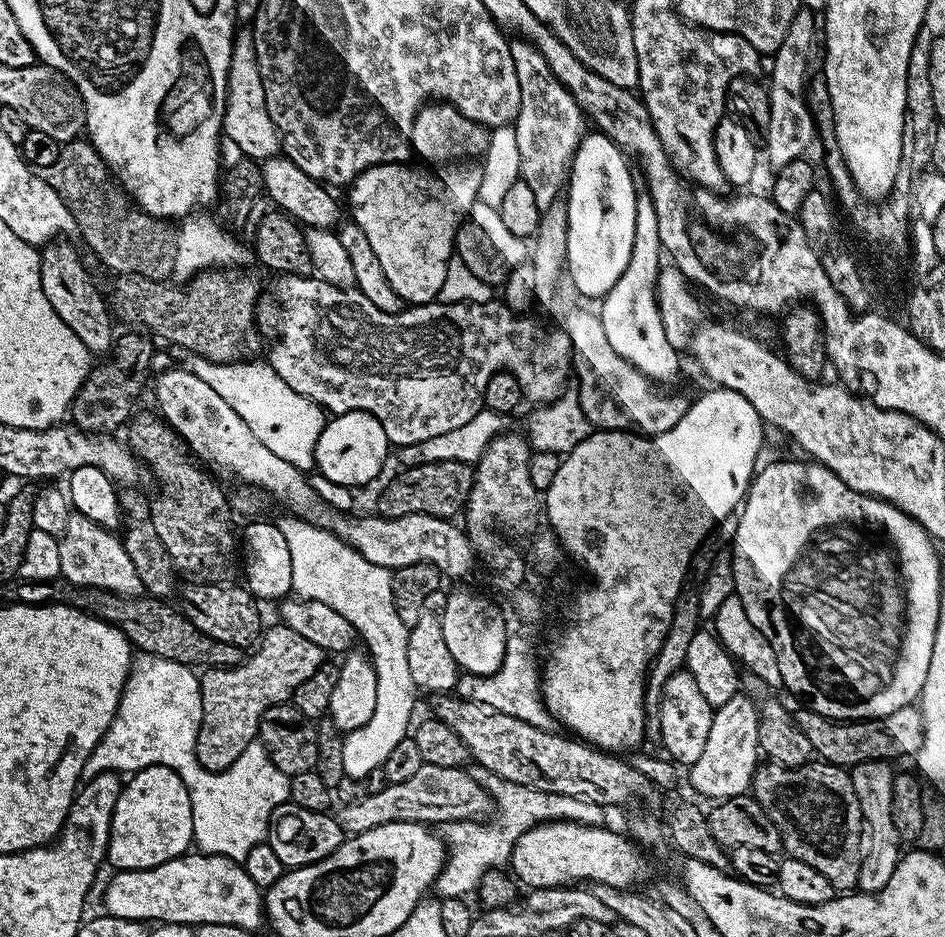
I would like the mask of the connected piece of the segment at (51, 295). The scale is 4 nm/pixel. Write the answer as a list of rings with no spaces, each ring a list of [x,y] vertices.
[[[57,238],[51,240],[43,245],[40,255],[40,268],[39,278],[42,283],[42,290],[46,295],[47,301],[50,302],[50,306],[53,306],[54,312],[62,319],[62,322],[69,326],[70,330],[73,330],[78,335],[84,345],[88,348],[88,351],[93,355],[99,356],[100,353],[109,353],[115,343],[116,332],[112,330],[112,324],[114,320],[109,310],[107,301],[104,300],[88,273],[86,268],[82,264],[82,260],[77,250],[68,242],[66,238]]]

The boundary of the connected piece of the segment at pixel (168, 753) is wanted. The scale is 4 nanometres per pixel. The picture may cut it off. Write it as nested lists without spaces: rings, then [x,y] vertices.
[[[137,655],[132,661],[132,669],[128,672],[124,692],[120,695],[116,717],[110,722],[98,746],[94,746],[90,758],[86,758],[80,780],[90,781],[103,772],[131,774],[155,764],[172,768],[180,775],[190,794],[195,843],[204,847],[201,849],[218,850],[219,855],[243,862],[246,854],[250,854],[255,844],[265,843],[272,812],[289,799],[290,780],[282,774],[282,770],[278,770],[278,766],[270,762],[266,750],[258,742],[246,746],[246,750],[242,750],[240,757],[225,772],[211,772],[200,765],[196,757],[196,739],[202,722],[202,694],[200,693],[200,676],[192,672],[195,671],[189,665],[179,664],[161,656]]]

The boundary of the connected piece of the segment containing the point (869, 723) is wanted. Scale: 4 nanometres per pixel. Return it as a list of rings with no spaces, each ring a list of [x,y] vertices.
[[[916,706],[894,710],[894,714],[886,714],[881,720],[829,720],[811,710],[797,711],[794,719],[802,734],[810,738],[815,755],[830,764],[855,766],[871,760],[896,762],[899,756],[915,757],[924,745],[924,716]]]

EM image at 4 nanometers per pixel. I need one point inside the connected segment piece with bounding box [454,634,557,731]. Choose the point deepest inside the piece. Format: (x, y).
(516, 688)

